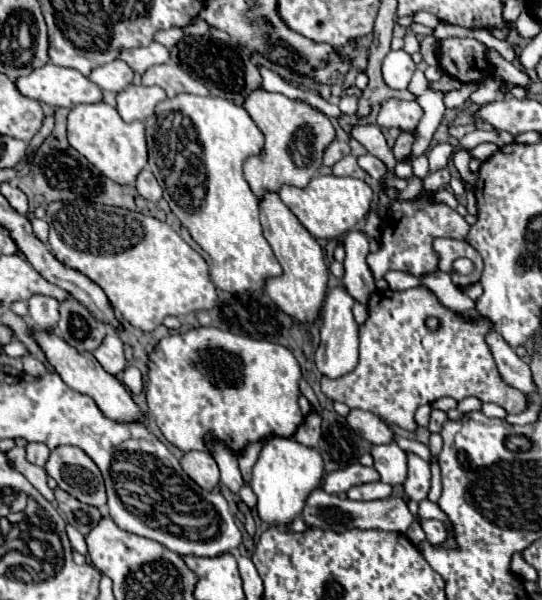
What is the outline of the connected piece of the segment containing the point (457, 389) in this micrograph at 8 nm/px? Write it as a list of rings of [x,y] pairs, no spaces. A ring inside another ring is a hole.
[[[410,288],[404,292],[392,292],[392,290],[376,290],[370,300],[368,300],[368,318],[360,326],[360,362],[358,366],[340,378],[328,378],[322,376],[322,392],[334,400],[334,402],[344,402],[350,408],[360,408],[368,410],[380,418],[384,418],[390,426],[400,426],[404,430],[416,430],[414,422],[414,412],[422,404],[432,404],[442,396],[456,398],[458,402],[476,396],[482,402],[494,402],[502,408],[508,410],[508,414],[520,414],[524,410],[524,394],[520,390],[514,390],[508,386],[498,370],[496,362],[490,354],[490,348],[484,342],[486,330],[490,330],[490,324],[480,318],[480,320],[464,320],[446,306],[440,304],[440,300],[426,288]],[[428,316],[438,316],[442,320],[440,330],[430,332],[426,328],[426,318]]]

